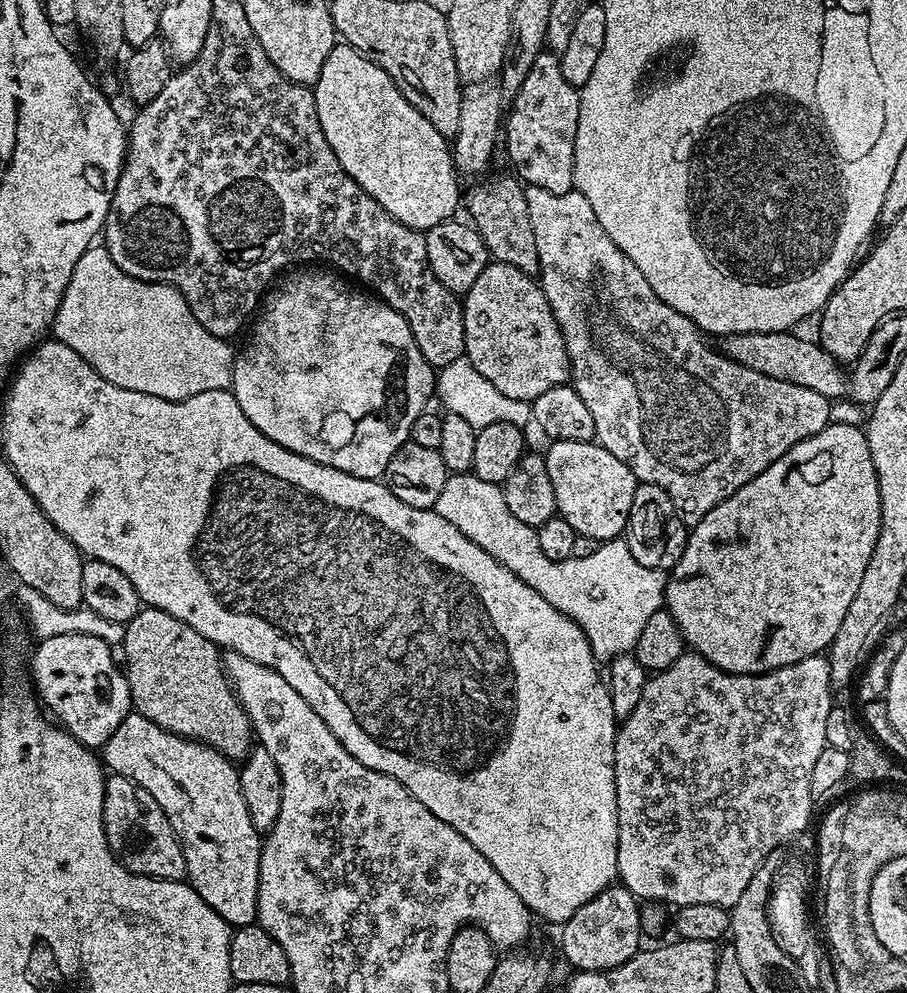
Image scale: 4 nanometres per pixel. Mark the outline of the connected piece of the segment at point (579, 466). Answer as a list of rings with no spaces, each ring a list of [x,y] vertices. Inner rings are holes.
[[[554,440],[547,446],[548,452],[543,453],[543,458],[546,470],[550,473],[550,483],[554,485],[559,516],[570,522],[570,526],[574,526],[578,536],[594,538],[601,542],[623,537],[638,483],[630,466],[626,466],[626,462],[618,462],[618,458],[610,454],[610,450],[591,440]]]

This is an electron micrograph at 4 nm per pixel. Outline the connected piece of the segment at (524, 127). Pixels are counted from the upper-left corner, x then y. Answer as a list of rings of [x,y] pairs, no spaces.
[[[547,50],[534,58],[534,66],[530,74],[526,74],[526,82],[518,90],[511,101],[512,109],[507,109],[506,121],[502,126],[502,144],[508,147],[508,160],[512,163],[511,171],[525,185],[550,190],[550,194],[566,194],[573,191],[574,182],[574,138],[578,134],[578,102],[580,94],[577,88],[566,78],[560,69],[560,57]]]

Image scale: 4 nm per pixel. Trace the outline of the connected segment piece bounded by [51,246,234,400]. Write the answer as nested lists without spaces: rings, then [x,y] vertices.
[[[103,246],[90,247],[86,250],[86,254],[82,254],[82,258],[78,258],[78,266],[74,266],[74,274],[66,286],[66,294],[58,306],[58,314],[51,331],[54,333],[55,339],[70,346],[70,350],[74,350],[80,355],[95,372],[102,374],[102,378],[106,378],[106,382],[114,382],[114,386],[122,386],[126,390],[138,390],[138,394],[154,394],[158,398],[167,400],[185,400],[187,396],[202,394],[202,390],[222,390],[228,388],[232,383],[234,348],[228,345],[231,343],[225,337],[210,334],[210,330],[206,330],[206,326],[202,326],[198,322],[198,318],[194,318],[186,298],[177,288],[172,288],[169,284],[151,284],[126,274],[114,262],[114,258],[110,258],[107,248]]]

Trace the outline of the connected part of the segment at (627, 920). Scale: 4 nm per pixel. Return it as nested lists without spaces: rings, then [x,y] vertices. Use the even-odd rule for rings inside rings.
[[[613,886],[602,890],[597,896],[590,898],[586,906],[574,910],[574,914],[559,929],[560,948],[564,951],[565,956],[563,959],[576,972],[605,972],[622,966],[622,962],[630,962],[630,958],[634,958],[634,954],[641,951],[642,948],[642,943],[640,944],[640,940],[642,941],[641,911],[641,901],[636,899],[636,895],[629,888]]]

